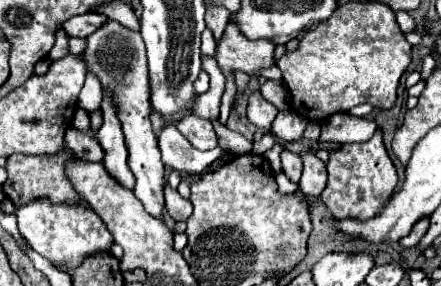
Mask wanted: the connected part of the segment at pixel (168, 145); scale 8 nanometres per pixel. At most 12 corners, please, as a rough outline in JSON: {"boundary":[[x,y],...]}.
{"boundary":[[175,125],[158,136],[162,161],[174,171],[200,173],[230,149],[196,151]]}

